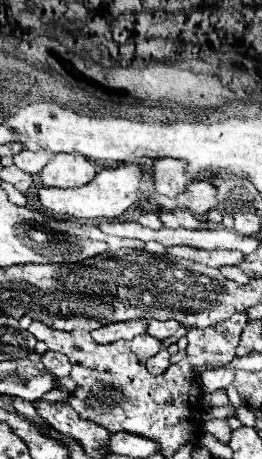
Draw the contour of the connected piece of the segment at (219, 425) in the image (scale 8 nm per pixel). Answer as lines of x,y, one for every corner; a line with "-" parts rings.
212,419
212,421
206,421
202,423
202,429
206,433
212,433
220,443
228,443
230,441
230,433
232,429
228,427
228,423
224,419

